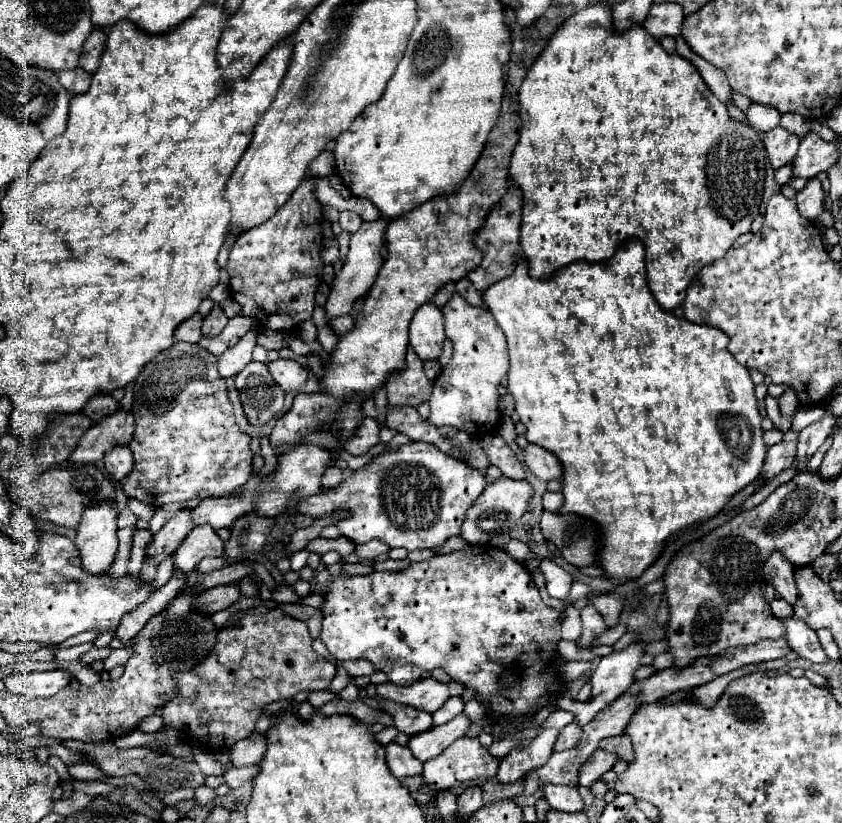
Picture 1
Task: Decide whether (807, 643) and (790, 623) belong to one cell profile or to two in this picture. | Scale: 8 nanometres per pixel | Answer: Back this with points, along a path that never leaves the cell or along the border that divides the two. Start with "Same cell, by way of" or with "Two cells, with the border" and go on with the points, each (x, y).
Same cell, by way of (797, 634)

